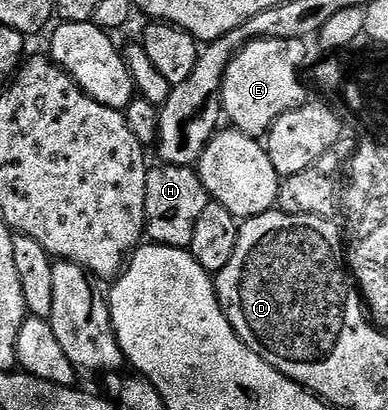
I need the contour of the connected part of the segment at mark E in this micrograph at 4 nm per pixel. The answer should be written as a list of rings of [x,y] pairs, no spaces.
[[[254,40],[231,59],[219,97],[223,100],[223,116],[231,119],[236,133],[266,137],[281,114],[289,114],[289,110],[308,103],[308,85],[299,81],[299,67],[307,60],[307,46],[301,40]]]

